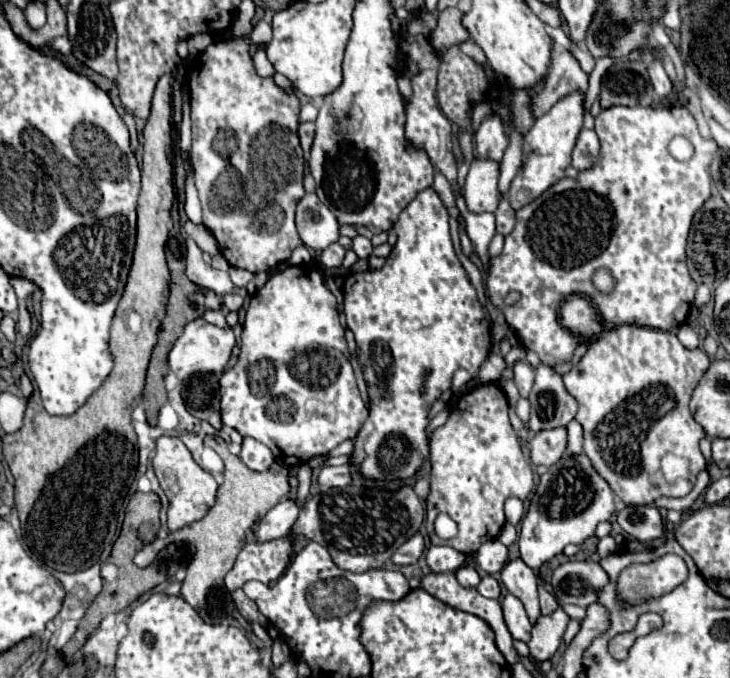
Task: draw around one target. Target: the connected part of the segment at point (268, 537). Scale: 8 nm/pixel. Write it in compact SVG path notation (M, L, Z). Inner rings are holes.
M282 499L266 517L260 521L256 531L256 541L272 541L286 537L290 533L292 523L298 519L300 505L294 499Z

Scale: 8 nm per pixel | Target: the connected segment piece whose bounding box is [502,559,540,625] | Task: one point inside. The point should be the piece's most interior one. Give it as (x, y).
(517, 577)

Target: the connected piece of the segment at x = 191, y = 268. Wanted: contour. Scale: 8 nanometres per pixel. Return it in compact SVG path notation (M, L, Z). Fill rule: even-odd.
M186 239L186 249L188 249L188 253L186 253L186 275L192 283L196 283L202 289L210 289L220 297L224 297L226 293L232 293L234 283L230 281L230 275L226 271L218 271L214 267L210 267L202 259L202 251L192 239Z

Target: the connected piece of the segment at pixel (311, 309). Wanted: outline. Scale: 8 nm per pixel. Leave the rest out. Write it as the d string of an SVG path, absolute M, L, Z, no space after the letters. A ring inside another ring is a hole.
M288 267L276 271L250 299L238 363L220 377L222 423L236 429L242 437L248 435L268 445L276 461L290 467L304 463L314 455L328 455L342 441L356 437L368 419L368 409L356 387L356 377L346 351L336 297L324 285L320 271L314 267ZM334 347L342 347L342 353Z

